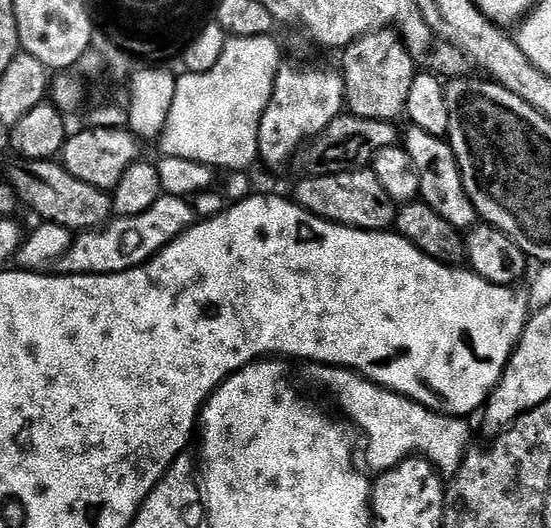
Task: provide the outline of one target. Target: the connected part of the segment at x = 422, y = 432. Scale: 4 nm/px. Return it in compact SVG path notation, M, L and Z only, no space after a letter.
M325 367L320 372L318 383L326 385L333 392L338 407L357 424L358 431L365 436L364 468L370 474L383 474L408 457L426 457L445 479L452 479L459 471L465 454L471 448L470 422L466 418L431 411L410 397L384 389L382 385L369 381L351 369Z

